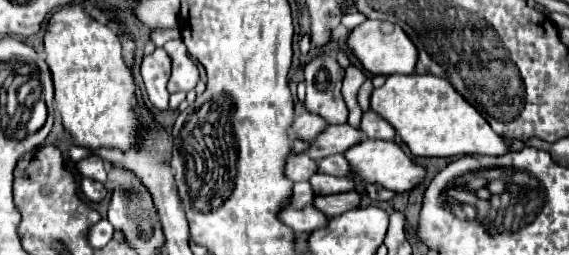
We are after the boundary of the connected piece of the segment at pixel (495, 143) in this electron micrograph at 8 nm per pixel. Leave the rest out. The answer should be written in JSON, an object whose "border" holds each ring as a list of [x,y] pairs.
{"border":[[[390,75],[382,87],[374,89],[370,107],[400,133],[416,157],[504,155],[510,151],[478,109],[450,81],[436,75]]]}

